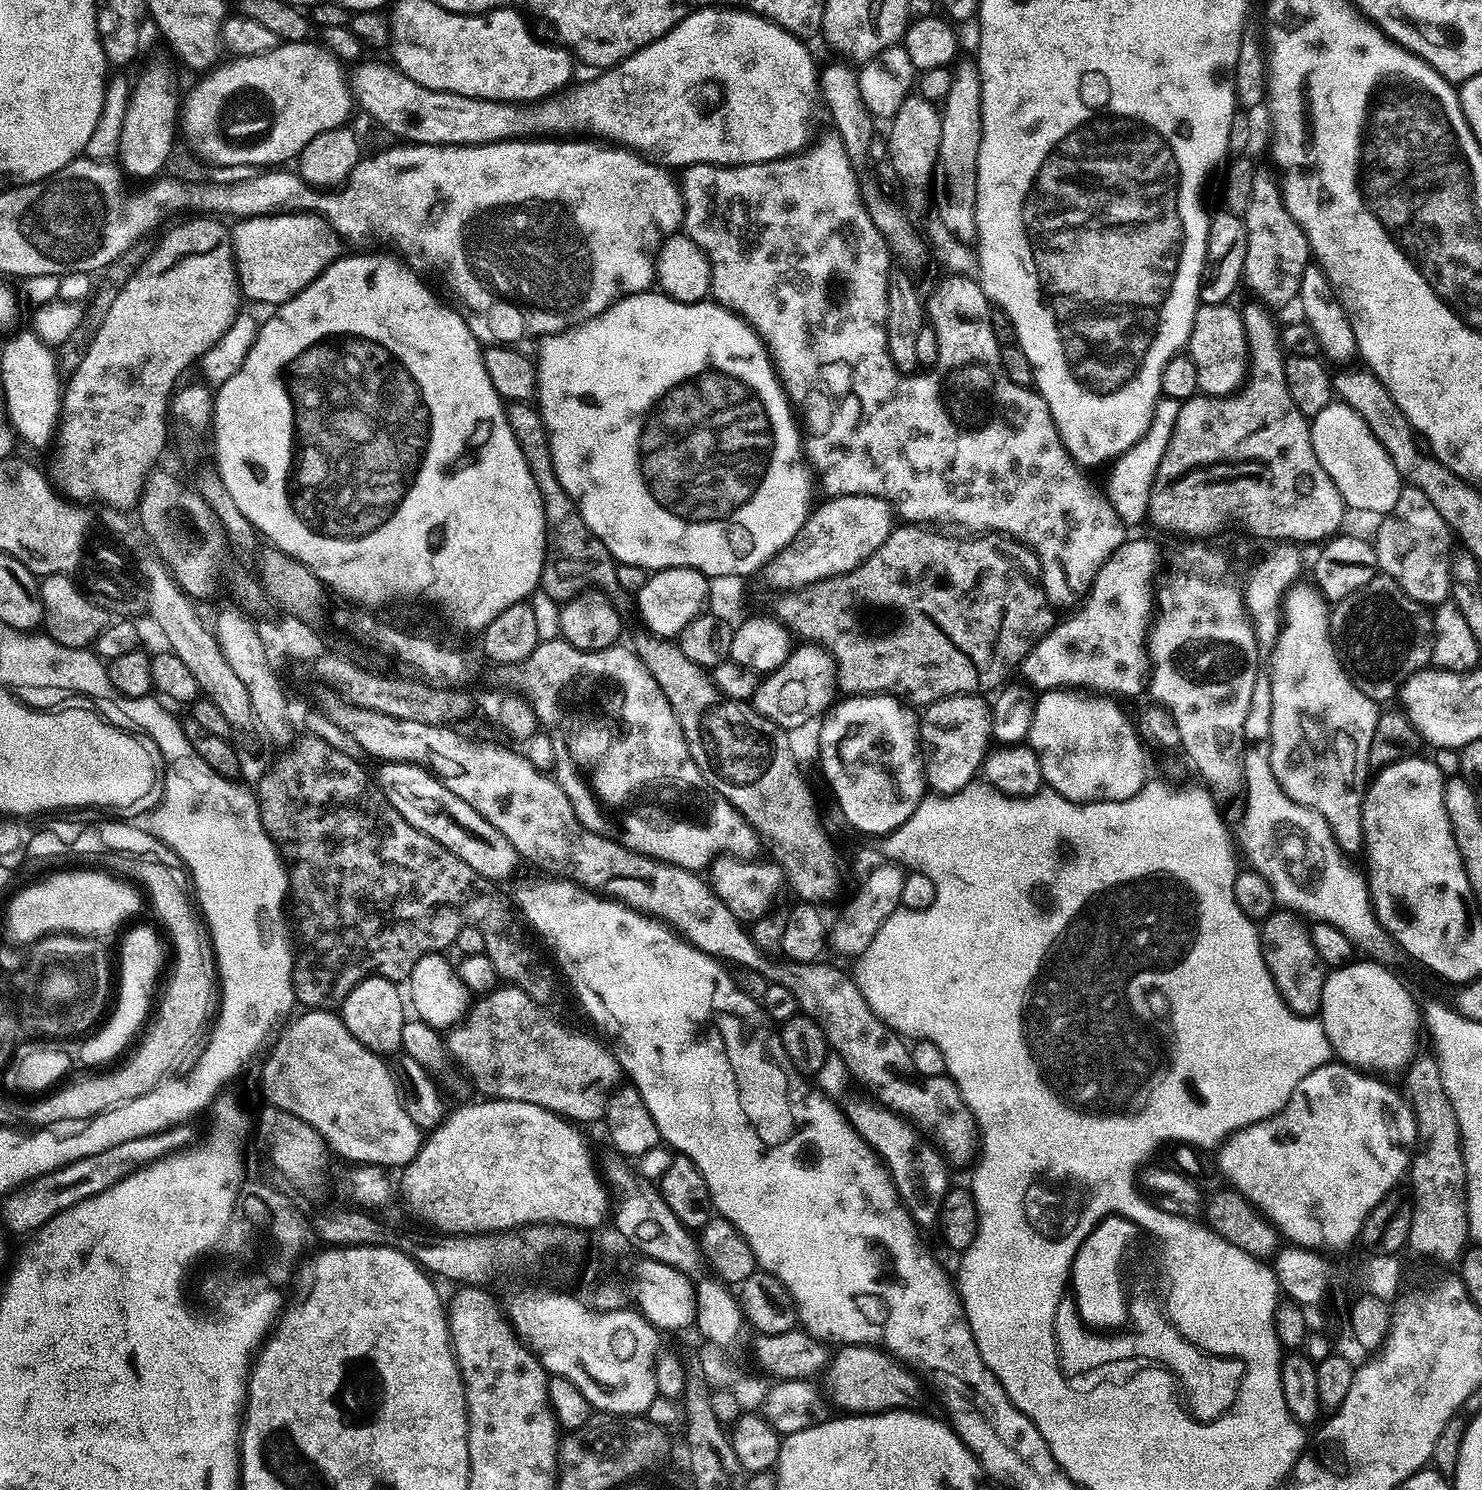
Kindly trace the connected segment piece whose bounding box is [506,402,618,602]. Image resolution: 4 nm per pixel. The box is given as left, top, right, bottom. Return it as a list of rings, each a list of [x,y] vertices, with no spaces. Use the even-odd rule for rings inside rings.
[[[528,402],[509,403],[506,411],[510,430],[514,430],[514,438],[522,450],[522,458],[526,458],[526,466],[530,466],[530,474],[534,474],[534,482],[542,494],[548,546],[544,550],[540,588],[557,602],[572,600],[593,590],[603,594],[615,593],[618,589],[617,561],[612,559],[604,543],[588,529],[570,494],[562,490],[562,482],[558,482],[550,454],[548,431],[544,429],[539,411]]]

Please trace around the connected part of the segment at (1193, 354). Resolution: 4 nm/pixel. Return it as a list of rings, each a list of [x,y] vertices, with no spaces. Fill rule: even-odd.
[[[1231,303],[1200,304],[1194,314],[1194,326],[1186,345],[1186,354],[1198,370],[1198,389],[1206,396],[1228,396],[1239,389],[1248,375],[1248,339],[1244,333],[1244,317],[1232,309]]]

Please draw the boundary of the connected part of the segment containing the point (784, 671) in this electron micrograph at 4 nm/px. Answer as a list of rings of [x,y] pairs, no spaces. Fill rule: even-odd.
[[[800,642],[793,647],[782,666],[759,681],[752,705],[756,712],[770,718],[778,727],[793,730],[810,723],[812,719],[815,721],[823,717],[837,696],[835,657],[819,642]]]

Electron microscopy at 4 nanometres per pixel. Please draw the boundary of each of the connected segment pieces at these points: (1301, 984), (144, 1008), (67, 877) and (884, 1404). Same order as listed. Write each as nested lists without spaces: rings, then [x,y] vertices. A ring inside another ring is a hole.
[[[1273,910],[1258,931],[1262,958],[1274,978],[1274,986],[1278,986],[1278,994],[1282,994],[1286,1006],[1290,1006],[1294,1014],[1315,1017],[1320,1011],[1326,969],[1318,958],[1318,950],[1314,950],[1305,921],[1295,912]]]
[[[137,923],[122,934],[125,935],[118,946],[120,949],[120,971],[116,978],[113,1008],[103,1024],[84,1040],[87,1041],[80,1048],[80,1058],[78,1054],[79,1063],[81,1060],[84,1065],[88,1066],[86,1068],[94,1070],[105,1067],[102,1065],[110,1063],[123,1051],[124,1054],[133,1043],[132,1038],[135,1035],[136,1038],[143,1029],[144,1020],[151,1015],[156,993],[165,971],[164,960],[166,956],[158,934],[159,929],[157,927],[154,929],[146,924],[149,923]]]
[[[76,868],[73,872],[53,870],[44,879],[25,883],[24,896],[16,899],[12,912],[8,912],[12,936],[24,944],[35,944],[44,936],[60,932],[84,936],[80,938],[108,938],[115,928],[123,929],[129,923],[128,912],[136,909],[136,895],[124,888],[119,875],[92,868]]]
[[[850,1344],[841,1347],[837,1352],[840,1353],[831,1357],[823,1373],[822,1388],[827,1399],[832,1404],[836,1403],[840,1410],[848,1414],[871,1414],[889,1410],[908,1410],[915,1405],[912,1403],[920,1396],[921,1381],[917,1373],[901,1361],[875,1346],[863,1344]]]

